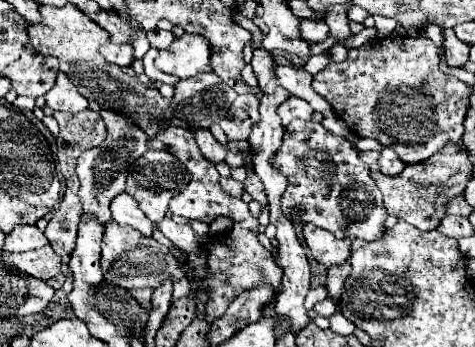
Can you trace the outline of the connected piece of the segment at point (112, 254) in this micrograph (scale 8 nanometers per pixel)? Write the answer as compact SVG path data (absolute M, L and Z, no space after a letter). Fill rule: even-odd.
M115 221L105 225L103 241L101 241L101 271L105 281L113 287L133 289L133 287L149 287L157 289L165 279L185 279L185 269L181 269L179 261L169 253L167 247L157 243L155 239L137 235L131 227L117 225Z

